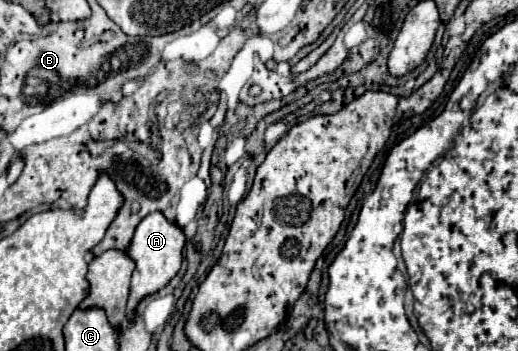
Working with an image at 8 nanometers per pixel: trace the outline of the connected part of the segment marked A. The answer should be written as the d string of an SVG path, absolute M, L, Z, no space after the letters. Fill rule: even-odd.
M159 211L147 215L137 225L133 241L127 249L127 255L135 261L135 271L131 277L131 293L129 293L129 303L127 303L127 321L133 321L133 313L135 313L137 305L147 295L157 293L177 275L181 261L183 261L183 247L185 247L183 231L175 223L169 223Z

